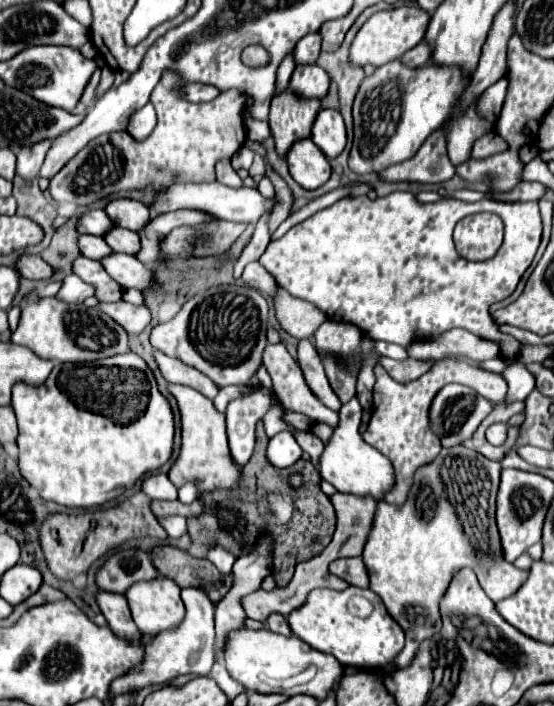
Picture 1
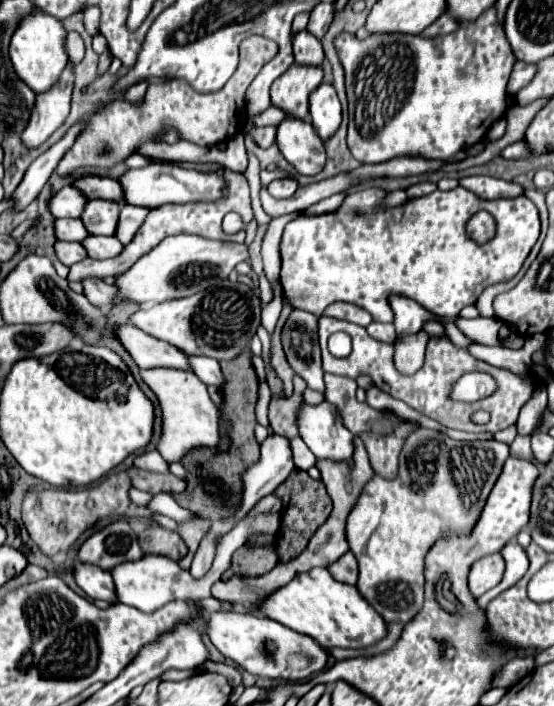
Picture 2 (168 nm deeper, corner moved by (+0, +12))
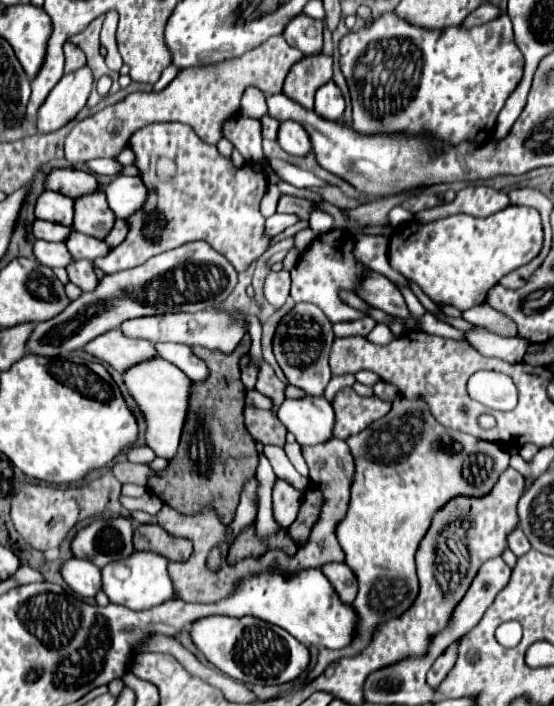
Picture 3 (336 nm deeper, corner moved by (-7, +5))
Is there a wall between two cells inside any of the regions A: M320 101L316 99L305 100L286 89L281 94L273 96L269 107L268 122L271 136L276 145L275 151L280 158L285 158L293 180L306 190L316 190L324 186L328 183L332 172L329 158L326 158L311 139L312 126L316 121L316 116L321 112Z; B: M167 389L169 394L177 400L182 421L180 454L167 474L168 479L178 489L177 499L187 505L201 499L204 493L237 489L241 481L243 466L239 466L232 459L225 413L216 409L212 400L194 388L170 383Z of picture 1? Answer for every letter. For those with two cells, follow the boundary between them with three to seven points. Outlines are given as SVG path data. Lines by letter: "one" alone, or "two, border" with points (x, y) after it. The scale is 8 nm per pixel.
A: two, border (310, 138), (306, 137), (297, 141), (288, 150), (285, 159)
B: two, border (178, 489), (183, 484), (191, 482), (196, 489), (197, 498)

